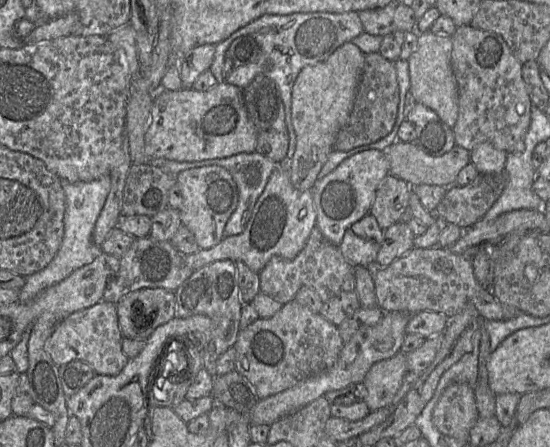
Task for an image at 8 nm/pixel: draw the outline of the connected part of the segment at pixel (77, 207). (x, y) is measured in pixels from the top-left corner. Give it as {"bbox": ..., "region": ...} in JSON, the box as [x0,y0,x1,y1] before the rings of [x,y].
{"bbox":[19,174,111,304],"region":[[[110,174],[89,182],[61,180],[66,197],[65,229],[61,246],[52,261],[42,270],[25,277],[25,284],[19,290],[19,301],[26,304],[47,288],[67,278],[75,270],[91,263],[103,251],[93,241],[96,221],[105,205],[111,189]]]}

